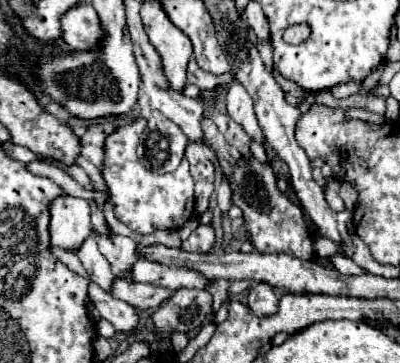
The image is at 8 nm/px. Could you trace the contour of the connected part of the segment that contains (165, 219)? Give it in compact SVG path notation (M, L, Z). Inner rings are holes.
M137 119L131 125L117 127L105 139L105 159L103 159L101 175L107 183L111 201L115 205L115 217L121 223L125 223L131 231L145 231L145 235L149 235L159 229L183 227L183 223L193 215L195 199L193 199L193 177L189 173L187 159L183 159L181 165L167 175L149 173L139 163L135 149L145 125L147 125L145 119Z

